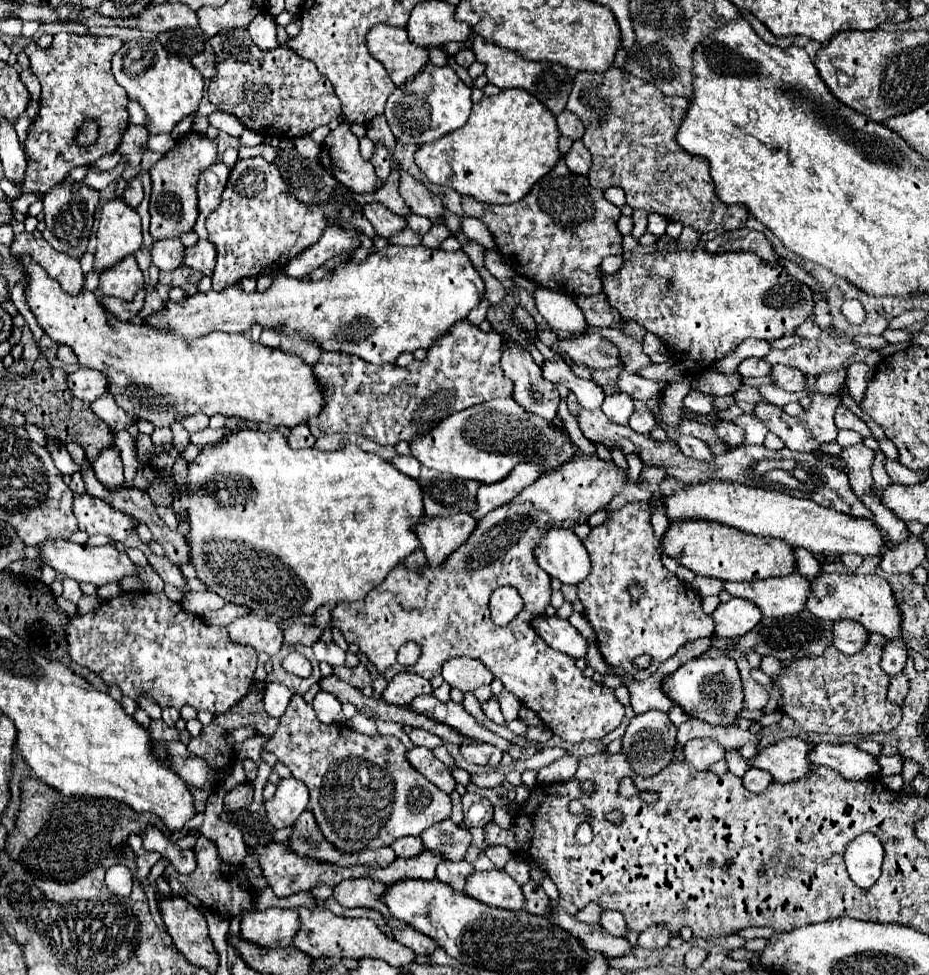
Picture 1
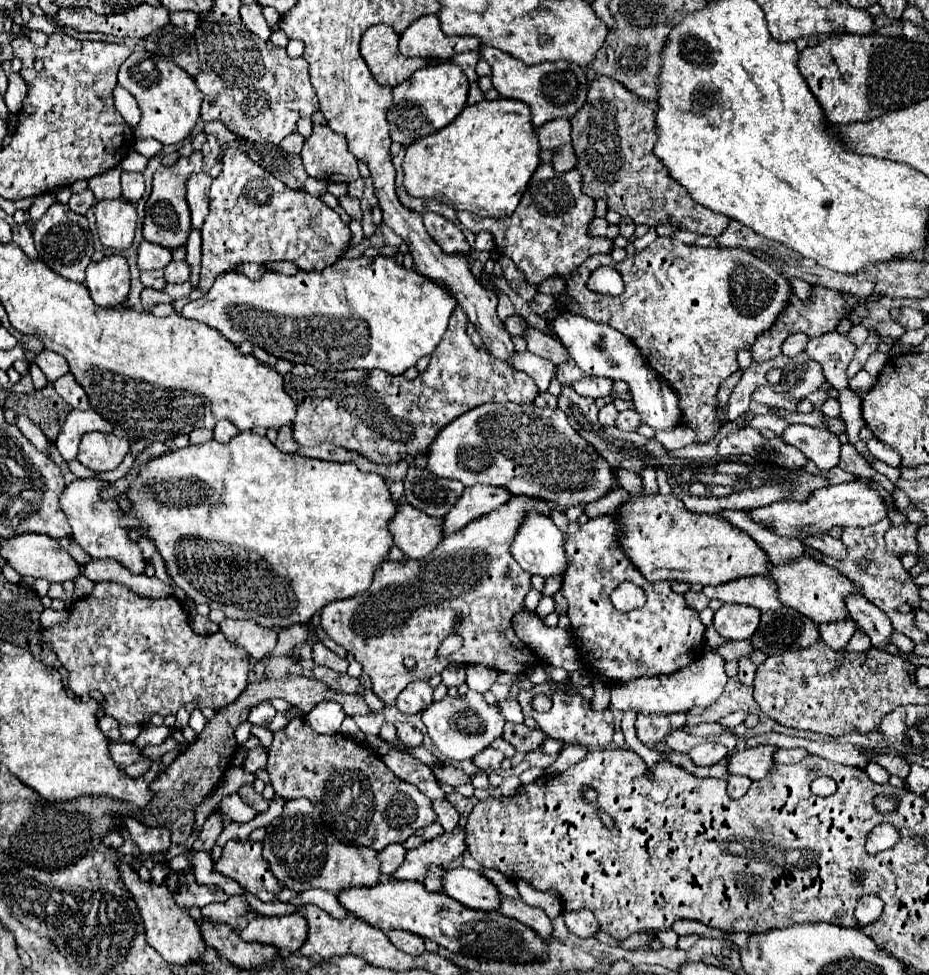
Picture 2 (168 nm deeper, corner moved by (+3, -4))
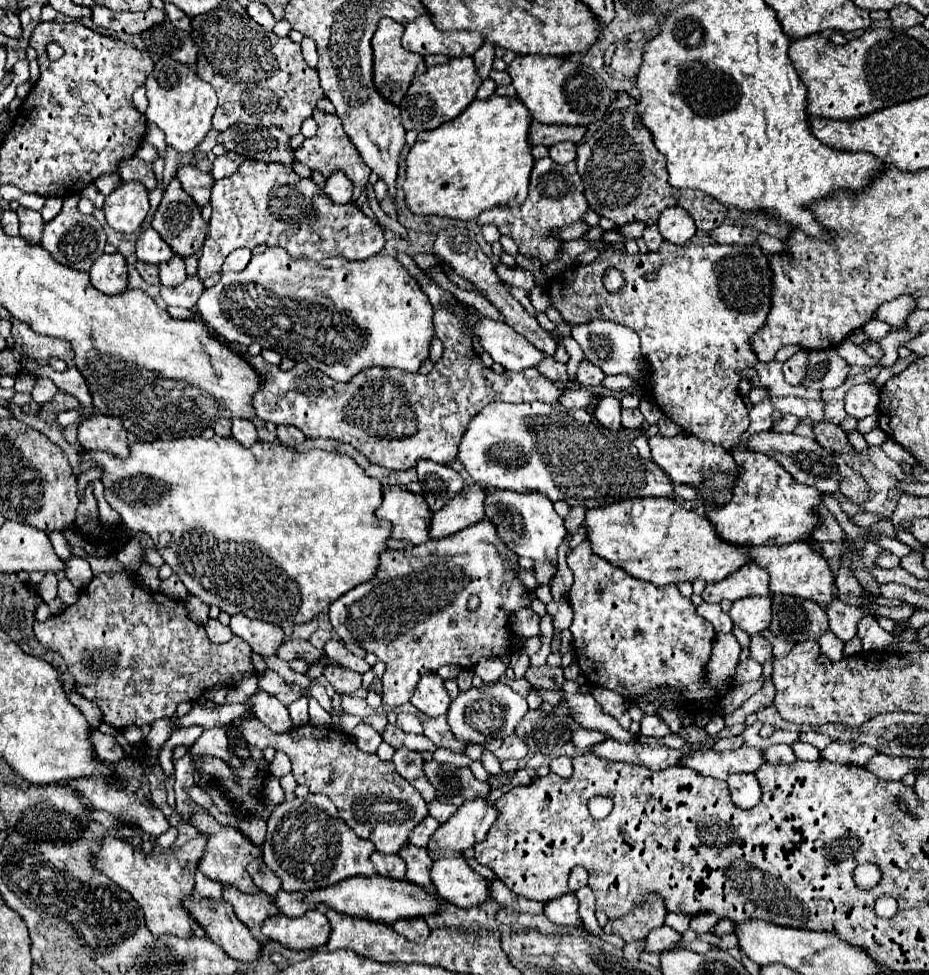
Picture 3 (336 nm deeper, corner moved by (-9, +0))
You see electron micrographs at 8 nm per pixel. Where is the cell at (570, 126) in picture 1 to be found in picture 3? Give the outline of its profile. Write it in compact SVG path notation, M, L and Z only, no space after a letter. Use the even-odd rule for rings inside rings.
M531 121L529 127L529 143L531 145L545 145L551 147L559 141L573 141L579 143L585 135L583 127L569 127L569 125L543 125L537 121Z

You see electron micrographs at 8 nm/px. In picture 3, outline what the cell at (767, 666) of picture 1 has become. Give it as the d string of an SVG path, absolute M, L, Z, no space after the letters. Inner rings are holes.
M759 633L751 637L749 649L751 649L751 659L755 659L757 663L765 663L767 659L771 659L771 643Z

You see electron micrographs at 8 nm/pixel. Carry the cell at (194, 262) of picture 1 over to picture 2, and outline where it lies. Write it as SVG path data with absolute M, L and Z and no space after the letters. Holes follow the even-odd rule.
M171 261L165 267L167 283L185 283L191 277L191 265L187 261Z

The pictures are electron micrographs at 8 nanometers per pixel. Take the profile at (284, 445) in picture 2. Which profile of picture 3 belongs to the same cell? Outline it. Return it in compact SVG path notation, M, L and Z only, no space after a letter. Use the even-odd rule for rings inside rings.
M277 425L277 437L285 447L295 447L305 441L305 435L293 425Z

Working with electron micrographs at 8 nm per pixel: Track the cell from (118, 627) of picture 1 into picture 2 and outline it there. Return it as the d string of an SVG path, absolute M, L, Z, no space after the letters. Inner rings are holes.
M97 583L95 585L95 591L93 595L85 597L85 599L79 599L77 603L71 605L71 619L67 623L61 623L61 625L55 625L51 629L45 629L43 631L43 641L47 641L53 651L57 653L61 665L69 671L69 687L75 695L87 695L91 691L101 691L107 699L107 707L105 707L105 713L115 717L121 725L131 725L131 723L137 723L137 725L149 725L149 719L151 715L159 713L159 715L175 715L183 705L189 705L189 703L195 703L199 709L205 709L205 707L213 707L215 711L227 707L229 703L233 703L241 693L243 689L247 687L247 673L249 673L249 653L245 649L239 649L239 645L233 645L229 643L221 631L213 633L213 635L199 635L191 629L189 625L189 615L187 611L183 609L183 605L173 599L173 597L165 597L165 599L149 599L149 597L141 597L141 595L135 595L133 591L129 591L125 585L119 585L119 583Z

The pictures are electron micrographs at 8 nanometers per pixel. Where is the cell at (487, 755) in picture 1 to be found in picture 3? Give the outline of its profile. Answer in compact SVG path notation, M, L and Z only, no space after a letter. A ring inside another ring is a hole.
M511 735L511 737L503 739L503 745L495 751L495 757L499 761L505 761L505 759L521 761L525 755L527 755L527 745L517 735Z

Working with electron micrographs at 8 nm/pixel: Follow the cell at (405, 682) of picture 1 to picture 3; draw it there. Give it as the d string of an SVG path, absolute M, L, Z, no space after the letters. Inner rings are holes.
M429 673L423 675L413 697L411 703L425 715L429 717L439 717L445 715L449 705L451 705L451 697L443 685L443 679L437 673Z

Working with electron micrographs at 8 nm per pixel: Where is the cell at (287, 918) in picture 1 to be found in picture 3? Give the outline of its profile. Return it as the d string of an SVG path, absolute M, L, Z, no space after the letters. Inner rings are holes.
M309 909L301 917L273 915L263 923L261 929L265 939L279 941L285 947L299 951L321 949L329 939L329 919L323 909Z

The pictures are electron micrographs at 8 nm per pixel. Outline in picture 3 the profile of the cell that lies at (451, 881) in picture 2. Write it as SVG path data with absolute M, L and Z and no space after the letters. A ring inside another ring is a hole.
M463 857L435 859L431 865L431 881L435 893L457 907L473 907L489 899L489 883Z

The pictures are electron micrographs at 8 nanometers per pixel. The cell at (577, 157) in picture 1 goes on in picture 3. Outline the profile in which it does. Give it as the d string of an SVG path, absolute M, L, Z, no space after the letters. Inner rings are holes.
M567 141L567 143L557 143L557 145L551 145L549 147L549 157L553 161L557 161L559 165L565 165L569 161L575 161L577 153L575 153L575 143Z

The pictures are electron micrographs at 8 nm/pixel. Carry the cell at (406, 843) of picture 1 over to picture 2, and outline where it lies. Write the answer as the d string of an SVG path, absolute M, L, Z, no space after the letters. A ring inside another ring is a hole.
M399 843L399 845L387 845L387 849L383 849L379 853L381 859L381 873L383 875L391 875L403 861L405 861L407 849Z

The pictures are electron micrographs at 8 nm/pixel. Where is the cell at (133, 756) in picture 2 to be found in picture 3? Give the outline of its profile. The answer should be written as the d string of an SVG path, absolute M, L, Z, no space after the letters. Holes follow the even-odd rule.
M91 729L91 745L95 749L95 755L105 763L117 763L127 757L111 735L103 735L97 729Z

